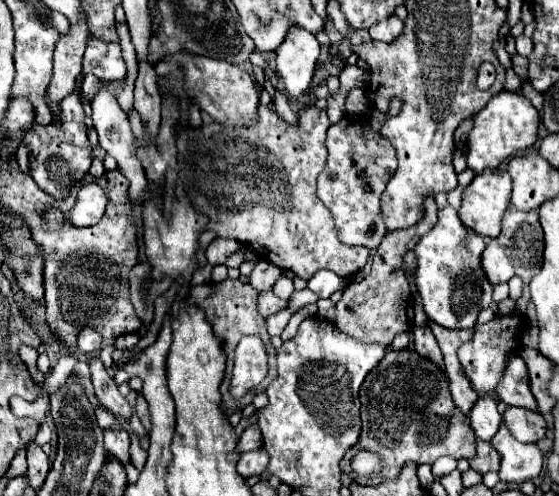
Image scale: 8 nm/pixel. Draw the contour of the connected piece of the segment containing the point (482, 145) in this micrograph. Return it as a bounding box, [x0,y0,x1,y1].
[467,92,539,174]

